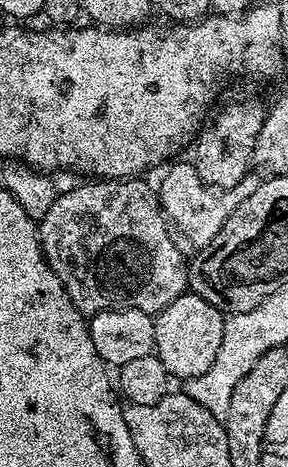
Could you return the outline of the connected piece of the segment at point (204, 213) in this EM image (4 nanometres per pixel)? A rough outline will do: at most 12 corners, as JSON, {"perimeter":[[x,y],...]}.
{"perimeter":[[190,160],[166,166],[159,208],[198,251],[257,191],[204,183]]}

